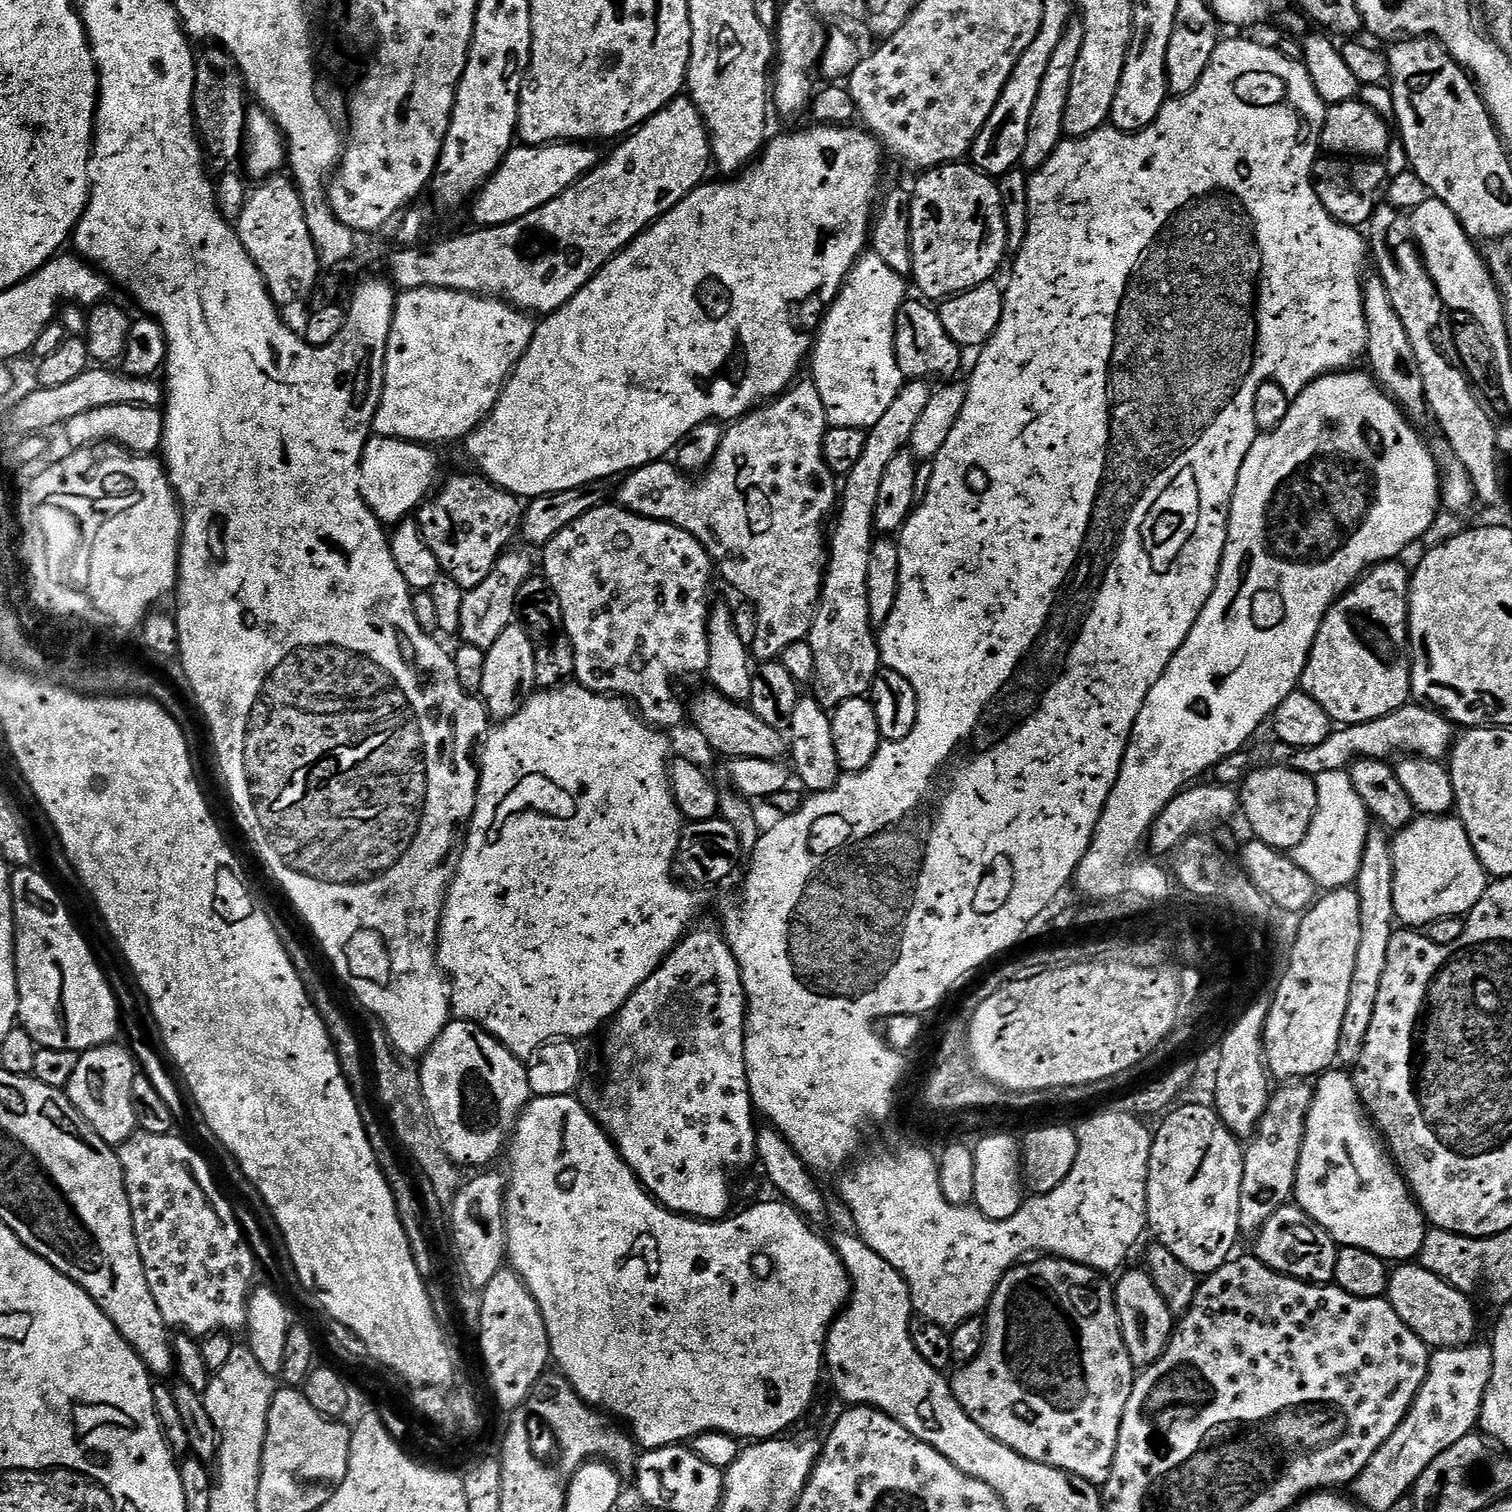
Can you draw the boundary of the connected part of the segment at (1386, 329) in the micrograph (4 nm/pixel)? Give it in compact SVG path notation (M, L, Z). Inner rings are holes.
M1372 274L1364 281L1364 313L1366 314L1366 334L1368 335L1367 367L1377 384L1404 409L1409 417L1425 415L1422 374L1418 374L1418 362L1410 347L1410 337L1406 335L1398 313L1390 302L1390 294L1378 274Z

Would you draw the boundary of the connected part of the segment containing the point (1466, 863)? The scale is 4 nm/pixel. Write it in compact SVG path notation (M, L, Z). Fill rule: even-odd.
M1417 815L1391 837L1391 842L1396 920L1409 929L1423 929L1447 916L1467 917L1488 889L1490 877L1455 815Z

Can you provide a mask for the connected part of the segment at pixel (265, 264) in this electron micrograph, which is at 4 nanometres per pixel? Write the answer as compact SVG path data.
M269 178L255 187L249 191L238 221L240 241L264 276L273 299L285 306L315 290L322 273L320 256L316 253L314 238L310 238L310 226L306 226L302 198L295 183L288 178Z

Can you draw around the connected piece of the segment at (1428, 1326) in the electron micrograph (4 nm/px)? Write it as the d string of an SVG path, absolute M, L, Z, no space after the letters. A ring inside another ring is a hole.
M1404 1262L1388 1277L1386 1298L1394 1306L1398 1318L1422 1338L1429 1349L1463 1348L1475 1341L1476 1308L1471 1304L1469 1293L1452 1288L1445 1280L1430 1274L1419 1263Z

